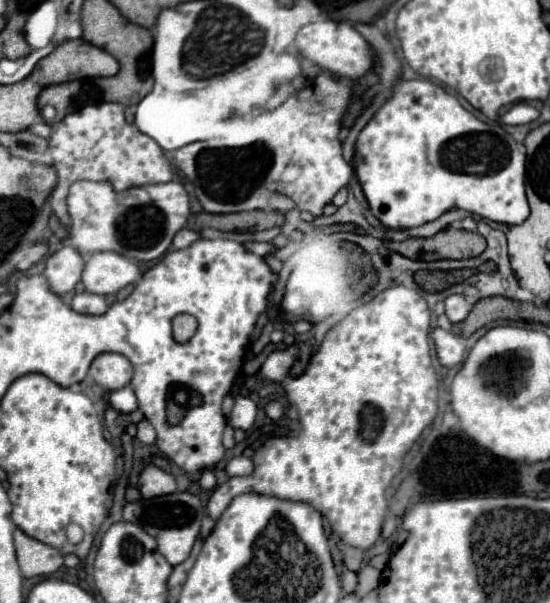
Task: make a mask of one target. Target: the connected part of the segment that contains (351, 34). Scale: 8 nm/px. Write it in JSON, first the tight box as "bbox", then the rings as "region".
{"bbox":[297,20,373,80],"region":[[[319,20],[303,26],[297,34],[297,50],[317,66],[323,66],[333,74],[351,80],[361,78],[373,64],[371,46],[367,44],[367,40],[357,30],[353,30],[353,26],[343,22],[333,22],[333,20]]]}

